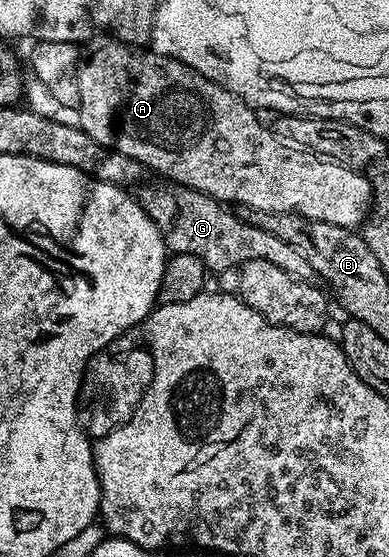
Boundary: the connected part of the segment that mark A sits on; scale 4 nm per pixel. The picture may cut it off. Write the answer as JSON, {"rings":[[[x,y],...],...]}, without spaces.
{"rings":[[[109,39],[90,57],[88,54],[80,68],[78,81],[80,129],[95,139],[95,143],[130,156],[146,170],[162,173],[165,176],[162,178],[170,182],[205,193],[222,203],[232,203],[237,207],[246,205],[259,211],[298,212],[308,221],[322,221],[344,229],[360,226],[370,212],[373,188],[369,185],[368,176],[343,167],[337,161],[330,161],[328,157],[310,153],[308,149],[286,145],[268,124],[264,125],[256,117],[258,114],[246,102],[199,75],[199,71],[167,55]]]}

